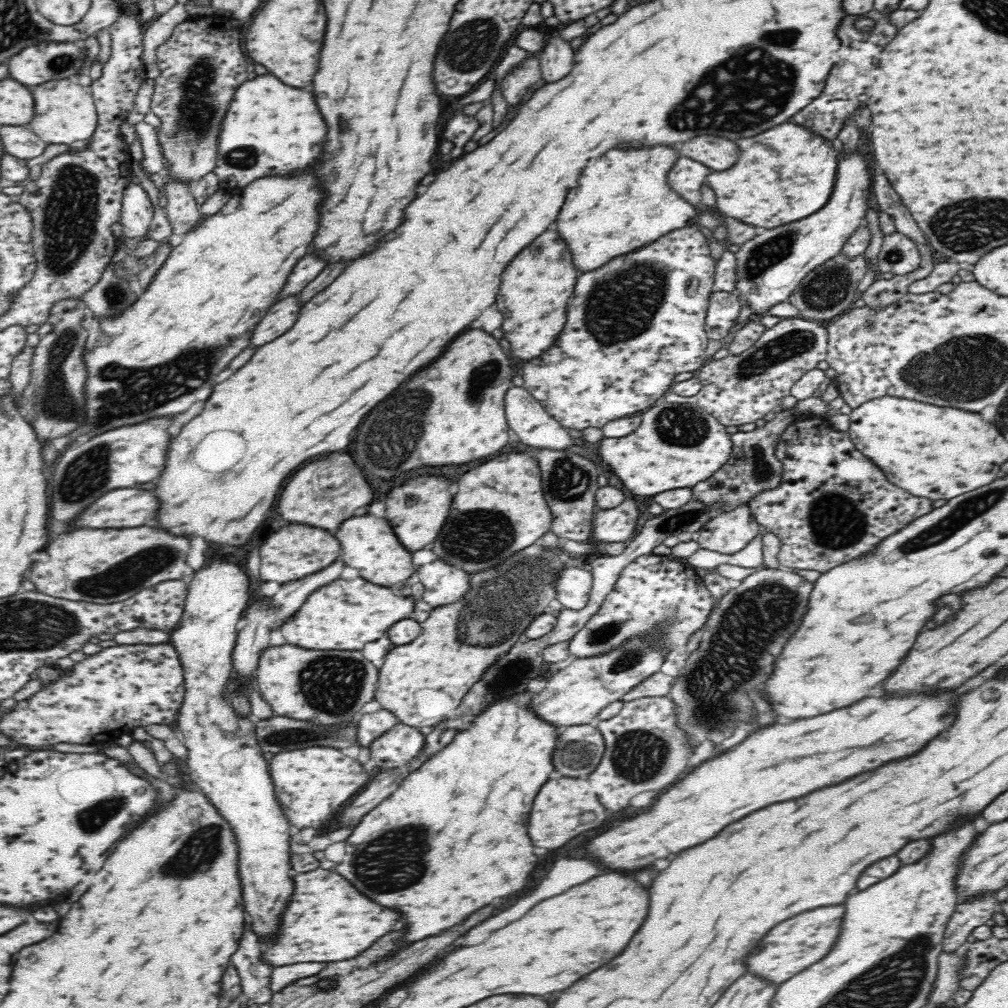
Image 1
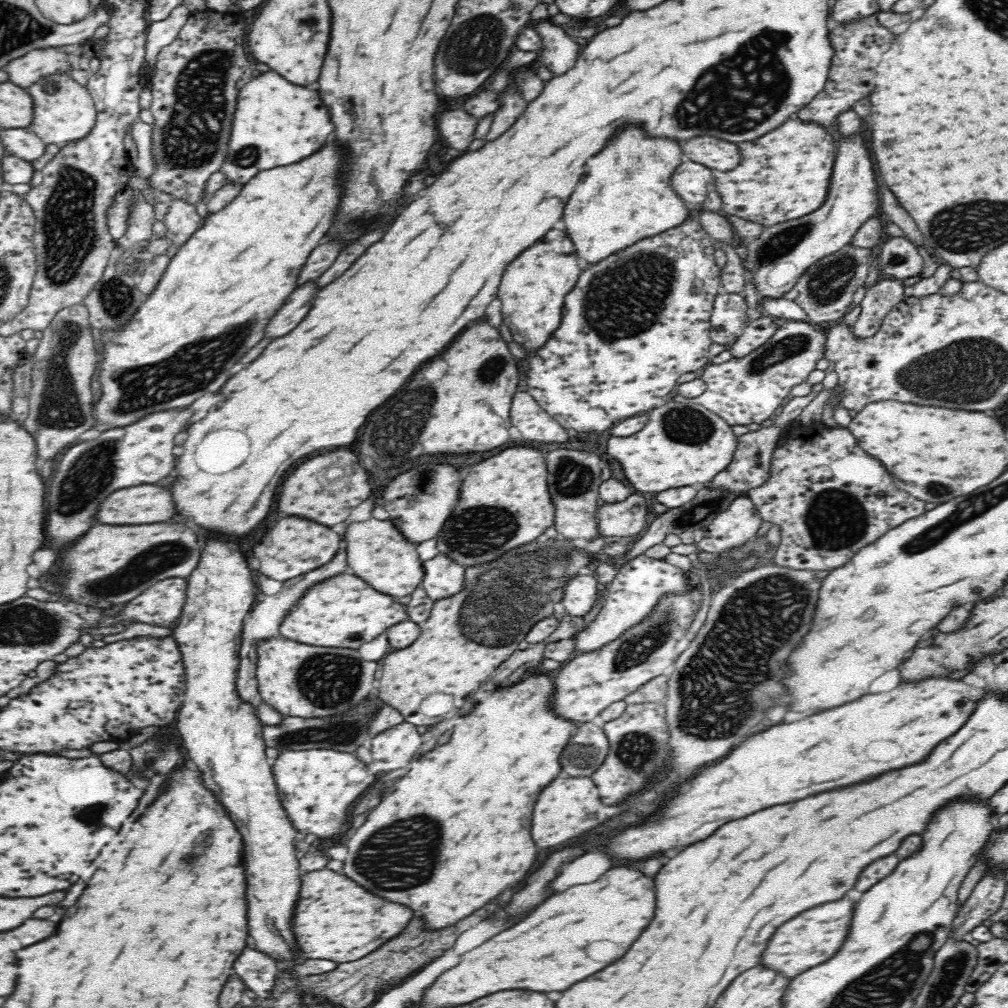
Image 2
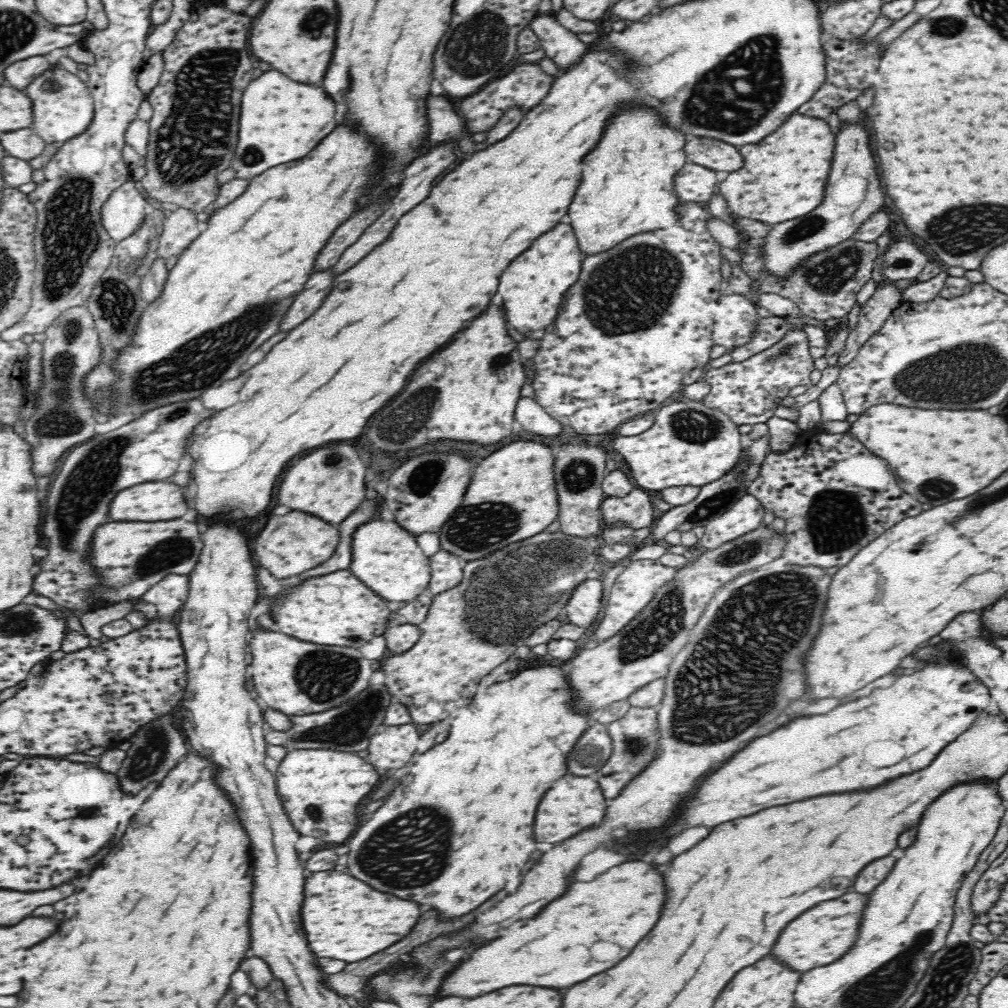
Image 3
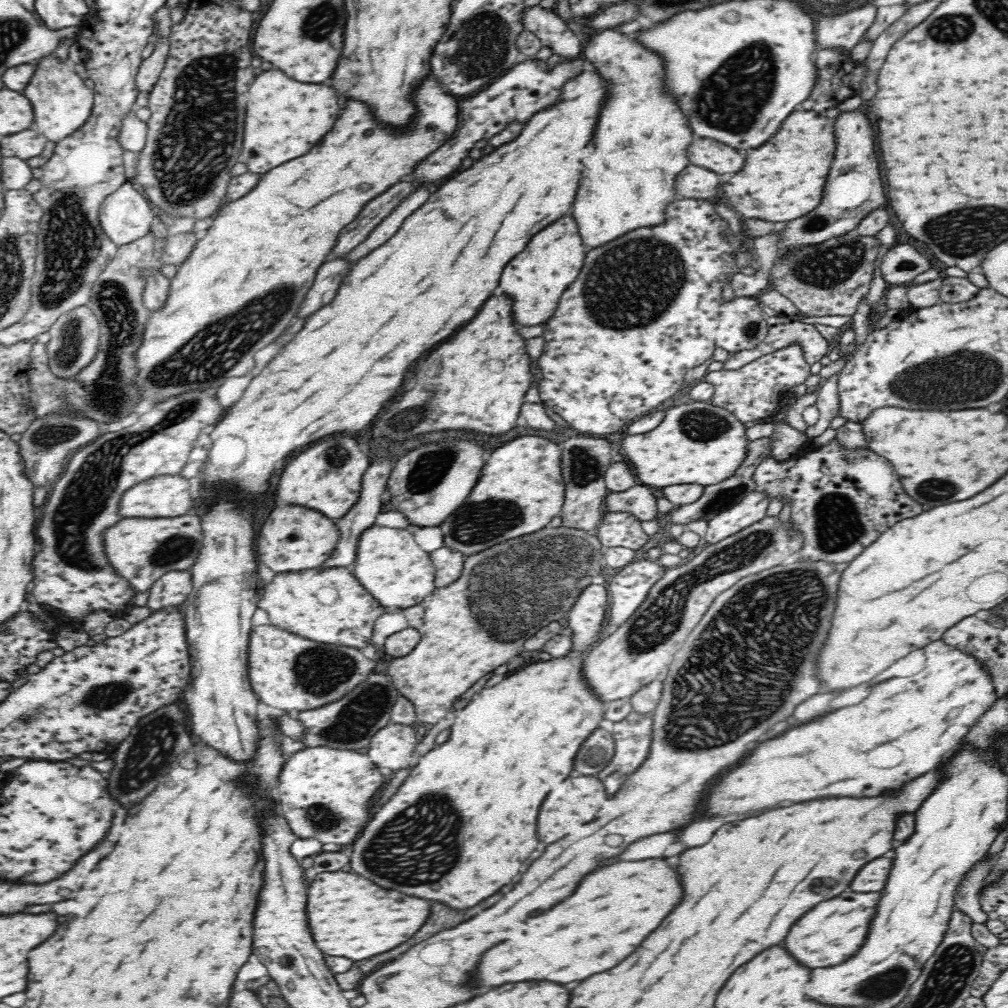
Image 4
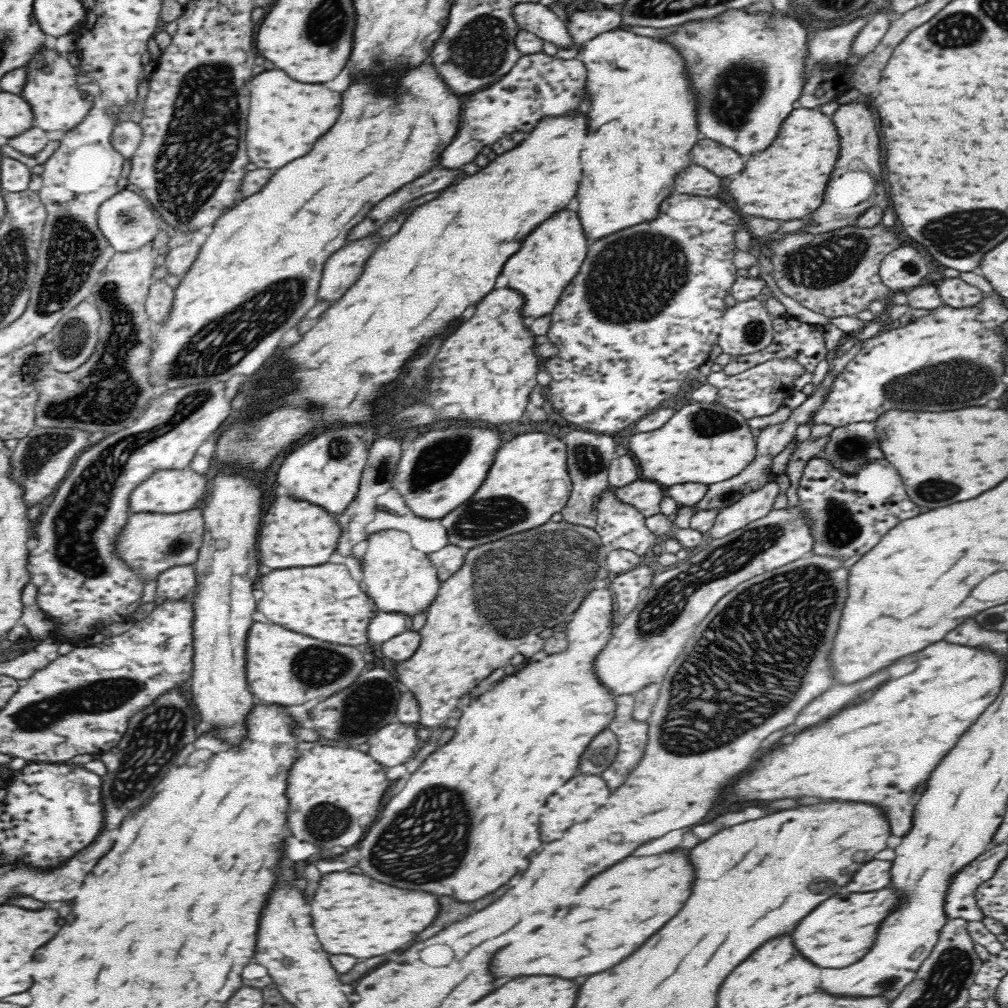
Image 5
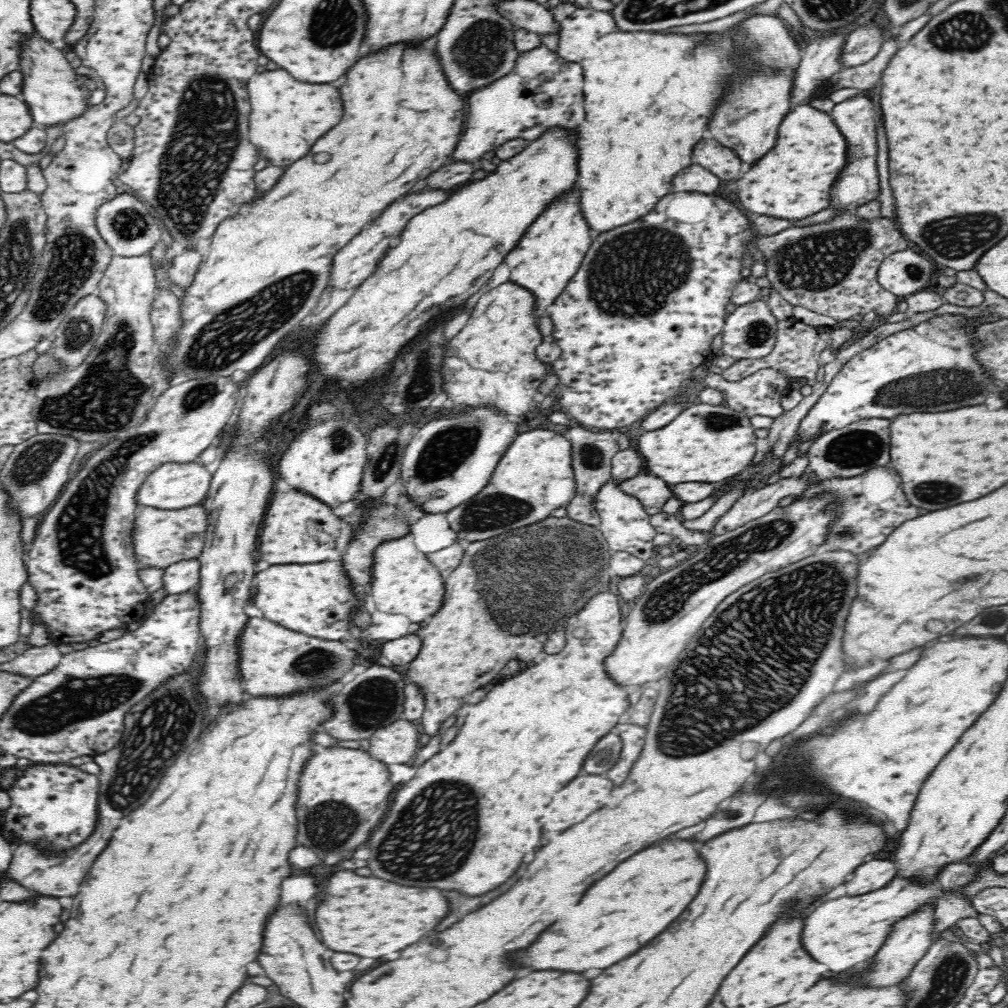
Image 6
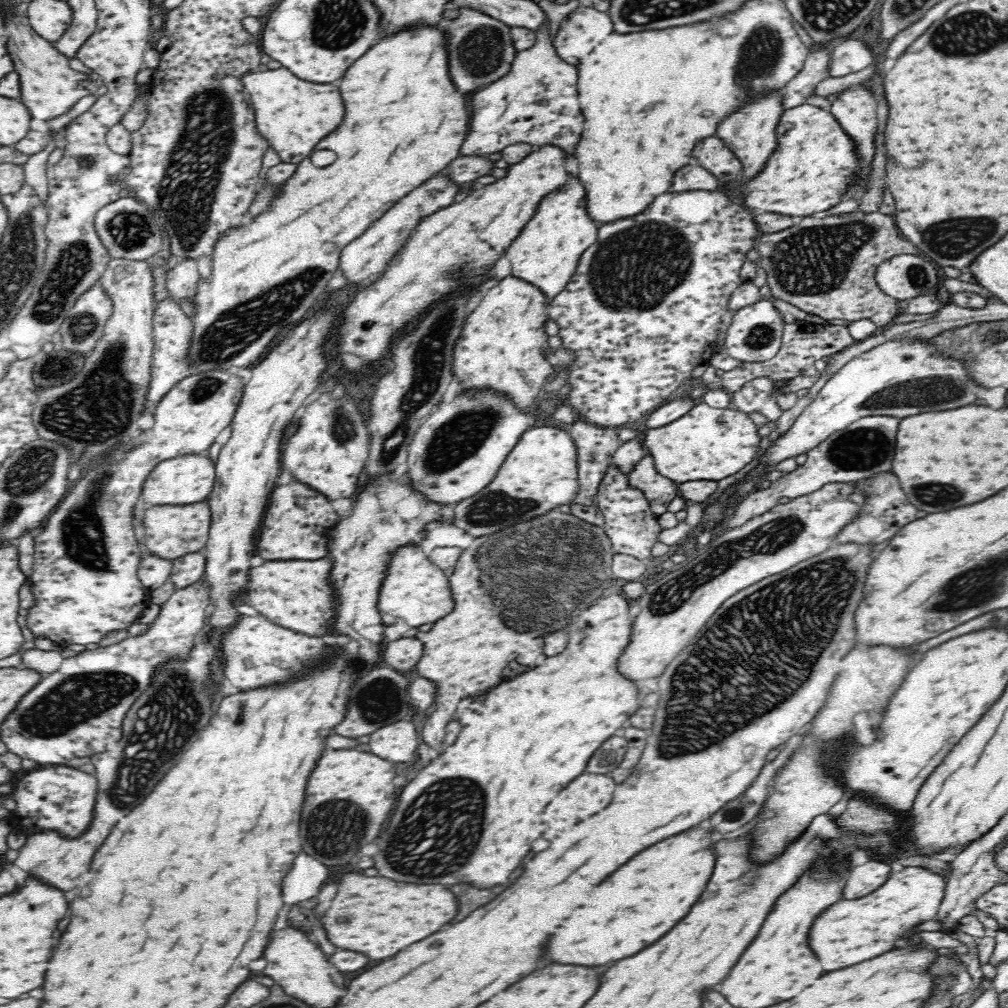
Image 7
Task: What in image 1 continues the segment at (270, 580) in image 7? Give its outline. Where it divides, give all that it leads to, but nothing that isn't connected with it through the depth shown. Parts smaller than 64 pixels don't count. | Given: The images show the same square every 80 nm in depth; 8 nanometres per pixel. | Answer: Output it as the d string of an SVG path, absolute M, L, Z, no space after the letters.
M362 577L351 580L337 578L317 588L304 600L304 604L280 628L286 642L296 644L310 650L355 650L360 651L366 642L378 640L387 630L399 620L410 618L414 610L414 601L408 593L398 596L392 588L380 587Z

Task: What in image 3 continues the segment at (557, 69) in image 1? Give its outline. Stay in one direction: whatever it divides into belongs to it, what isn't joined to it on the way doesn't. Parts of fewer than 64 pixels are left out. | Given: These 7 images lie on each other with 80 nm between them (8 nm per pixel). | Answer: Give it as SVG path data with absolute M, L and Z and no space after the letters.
M536 12L528 24L540 39L541 49L557 64L558 70L572 68L588 52L590 45L580 42L578 35L566 29L554 13Z

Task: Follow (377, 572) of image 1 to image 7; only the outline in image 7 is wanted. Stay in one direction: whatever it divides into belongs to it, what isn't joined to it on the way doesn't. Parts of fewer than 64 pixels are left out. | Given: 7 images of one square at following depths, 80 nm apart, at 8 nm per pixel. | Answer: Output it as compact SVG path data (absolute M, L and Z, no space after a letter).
M406 546L394 556L384 580L377 606L380 612L392 614L406 622L408 628L426 629L448 616L455 607L449 577L427 557L422 548Z

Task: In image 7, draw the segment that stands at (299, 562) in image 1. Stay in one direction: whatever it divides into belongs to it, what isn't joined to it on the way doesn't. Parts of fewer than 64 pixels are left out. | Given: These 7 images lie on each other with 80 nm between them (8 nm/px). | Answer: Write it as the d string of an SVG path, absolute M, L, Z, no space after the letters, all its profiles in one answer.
M293 478L286 484L276 485L270 493L267 508L262 518L257 540L258 554L264 560L310 560L328 554L324 528L338 520L330 500L310 486Z

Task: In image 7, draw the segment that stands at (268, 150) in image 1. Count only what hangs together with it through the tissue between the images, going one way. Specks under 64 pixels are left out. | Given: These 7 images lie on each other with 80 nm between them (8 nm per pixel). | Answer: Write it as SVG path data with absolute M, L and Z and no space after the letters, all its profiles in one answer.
M286 68L266 70L239 76L246 92L252 96L256 110L257 129L272 148L278 152L282 163L298 164L316 148L316 144L334 132L344 120L344 102L334 84L310 84L300 80Z

